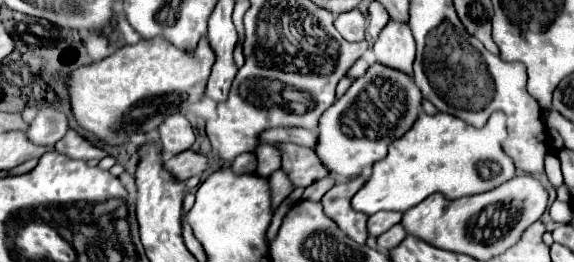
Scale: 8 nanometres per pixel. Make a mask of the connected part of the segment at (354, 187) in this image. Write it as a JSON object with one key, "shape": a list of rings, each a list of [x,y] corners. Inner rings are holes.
{"shape":[[[364,171],[362,175],[354,177],[348,183],[340,183],[334,185],[324,197],[322,197],[322,207],[324,213],[336,221],[336,225],[356,243],[366,243],[368,239],[368,229],[366,229],[366,221],[368,215],[358,213],[352,209],[350,199],[354,197],[354,193],[366,183],[368,179],[368,171]]]}

